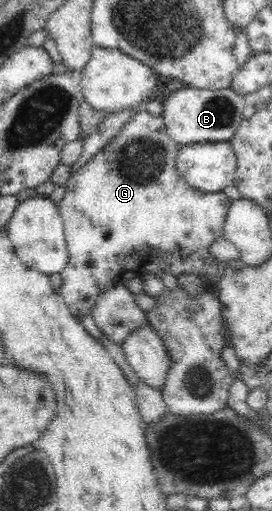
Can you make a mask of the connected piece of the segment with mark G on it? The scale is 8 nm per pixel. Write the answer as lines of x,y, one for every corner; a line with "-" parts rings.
140,110
126,123
119,134
111,140
110,144
106,145
95,157
92,157
86,162
80,170
71,175
65,184
64,196
58,205
58,212
60,213
60,217
62,217
62,224
64,225
66,248
69,254
66,268
59,273
62,276
62,286
58,289
58,293
60,293
60,297
63,298
64,303
66,303
70,311
72,311
72,314
76,315
80,320
84,318
85,315
91,314
91,310
94,304
96,304
100,292
106,290
106,288
110,288
110,286
114,286
114,284
124,284
124,282
128,282
129,279
139,278
142,280
149,273
155,273
160,277
161,271
173,275
176,279
180,274
194,274
200,278
202,275
206,274
208,277
213,277
213,279
208,279
206,284
207,293
210,296
214,296
217,295
217,282
220,278
224,278
226,273
229,272
228,268
224,268
226,266
221,265
222,260
217,261
210,255
208,248
214,240
223,236
224,221
230,203
233,200
225,195
223,191
211,193
196,190
194,187
189,186
181,177
175,163
180,146
176,145
170,139
162,115
154,115
146,110

